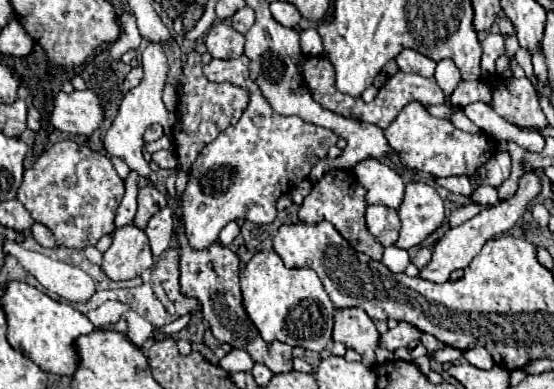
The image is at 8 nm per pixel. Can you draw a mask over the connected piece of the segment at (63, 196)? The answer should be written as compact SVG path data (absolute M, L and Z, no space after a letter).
M62 140L62 142L56 142L52 148L44 150L40 158L32 164L32 168L24 172L24 180L18 188L16 200L22 202L22 206L32 214L36 222L52 230L58 246L84 250L86 246L96 246L96 242L104 234L114 232L114 214L122 196L124 196L124 182L116 174L108 156L94 152L88 146L80 146L72 140Z

